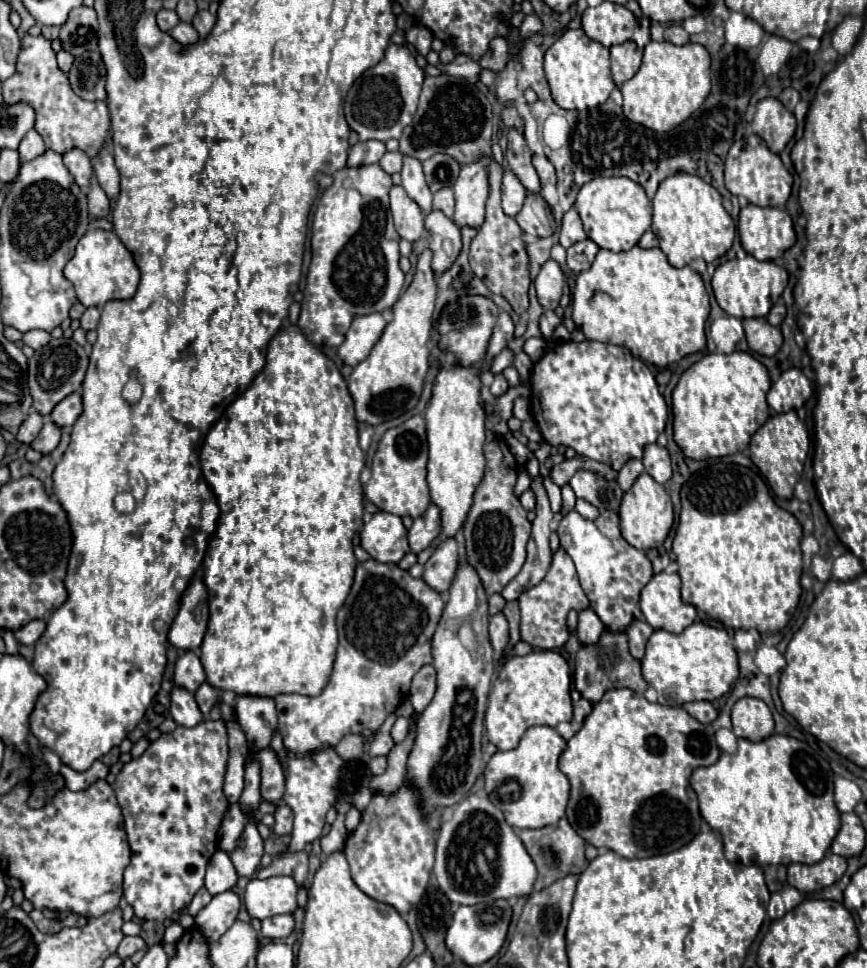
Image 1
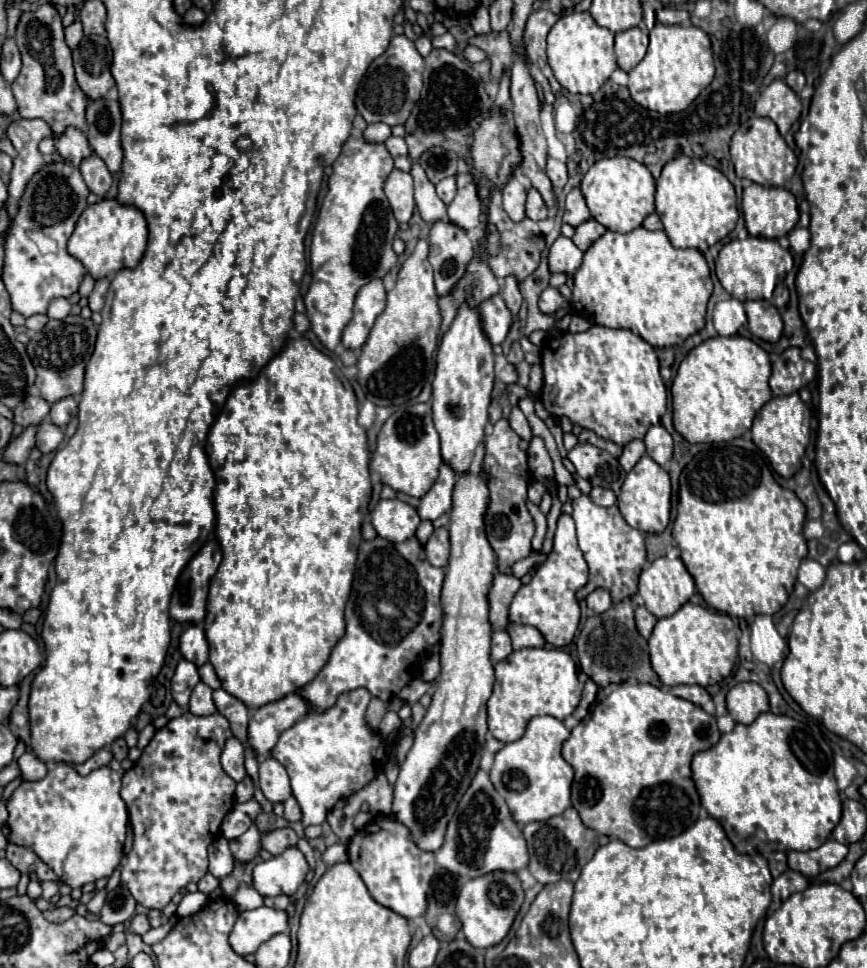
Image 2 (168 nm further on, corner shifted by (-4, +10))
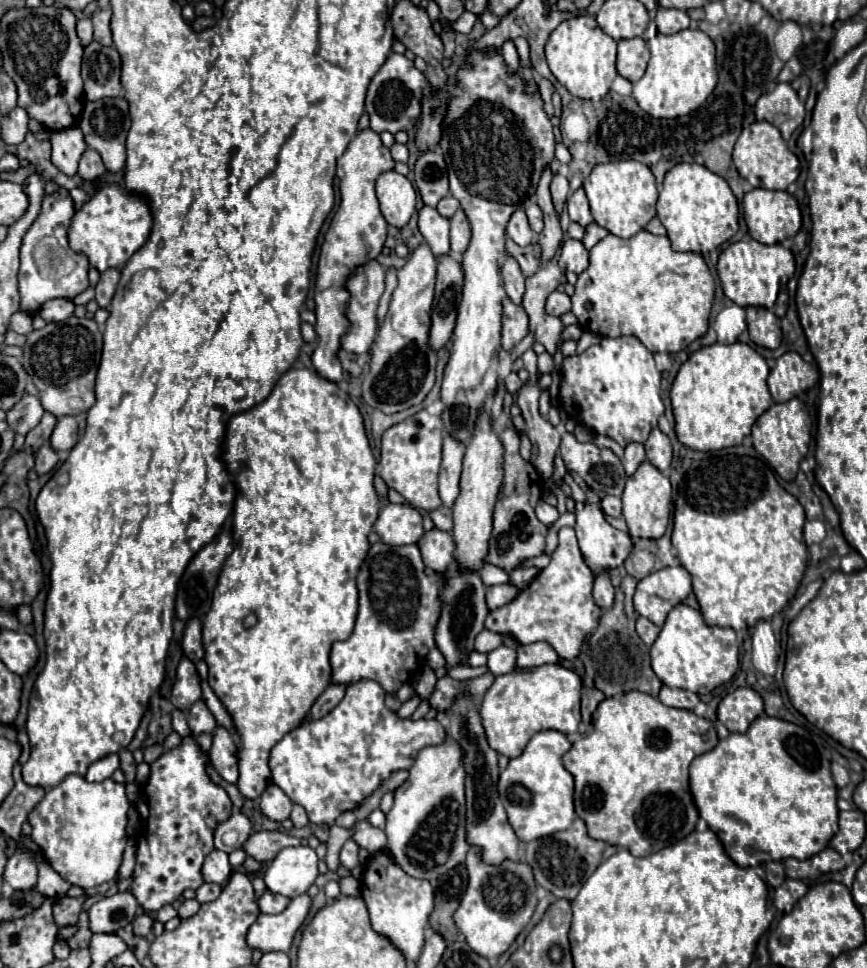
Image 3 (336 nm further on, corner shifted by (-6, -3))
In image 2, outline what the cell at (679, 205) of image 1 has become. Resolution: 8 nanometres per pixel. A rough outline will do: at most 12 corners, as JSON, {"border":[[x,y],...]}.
{"border":[[679,155],[657,179],[671,245],[715,245],[739,219],[735,189]]}

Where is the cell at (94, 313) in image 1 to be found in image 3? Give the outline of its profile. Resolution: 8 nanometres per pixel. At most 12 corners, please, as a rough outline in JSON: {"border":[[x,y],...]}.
{"border":[[121,268],[101,272],[97,298],[101,308],[109,306],[115,294]]}

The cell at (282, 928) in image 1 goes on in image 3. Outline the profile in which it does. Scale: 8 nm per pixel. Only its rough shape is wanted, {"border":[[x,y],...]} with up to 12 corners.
{"border":[[265,890],[257,904],[263,914],[279,914],[289,900]]}

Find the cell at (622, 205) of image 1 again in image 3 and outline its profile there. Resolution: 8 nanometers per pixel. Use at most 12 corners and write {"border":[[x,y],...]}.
{"border":[[637,160],[585,178],[595,222],[619,238],[655,212],[653,172]]}

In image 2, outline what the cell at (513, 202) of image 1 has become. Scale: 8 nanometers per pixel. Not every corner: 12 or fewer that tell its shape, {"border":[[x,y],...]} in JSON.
{"border":[[511,175],[503,207],[513,221],[525,217],[525,187]]}

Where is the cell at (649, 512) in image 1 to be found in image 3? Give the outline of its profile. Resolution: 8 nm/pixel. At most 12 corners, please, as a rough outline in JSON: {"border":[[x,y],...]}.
{"border":[[649,460],[627,478],[623,518],[633,538],[661,538],[669,478]]}

